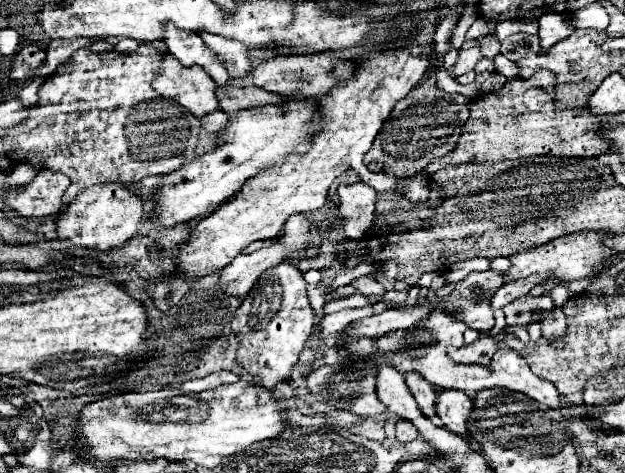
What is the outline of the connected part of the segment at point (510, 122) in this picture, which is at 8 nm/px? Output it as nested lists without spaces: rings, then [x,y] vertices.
[[[539,70],[528,80],[508,80],[498,92],[479,96],[470,106],[470,116],[462,128],[462,136],[454,150],[432,160],[424,172],[436,172],[450,164],[486,164],[524,156],[554,156],[554,158],[586,158],[604,154],[604,138],[596,134],[602,116],[588,114],[588,106],[580,110],[554,108],[556,76]]]

